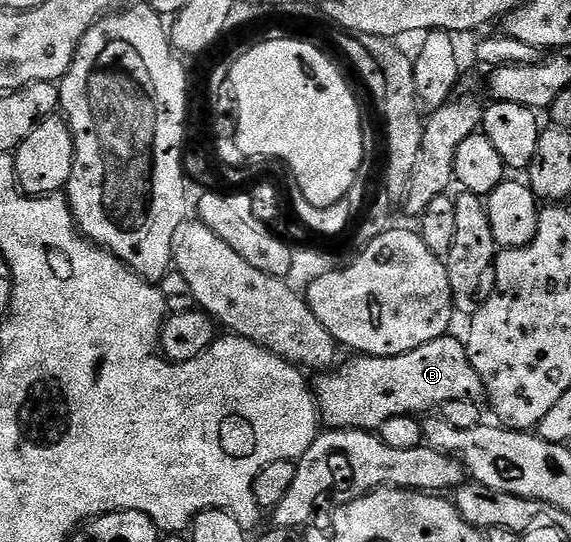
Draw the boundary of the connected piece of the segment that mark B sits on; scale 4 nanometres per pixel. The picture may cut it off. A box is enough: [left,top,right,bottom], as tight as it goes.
[314,336,484,431]

